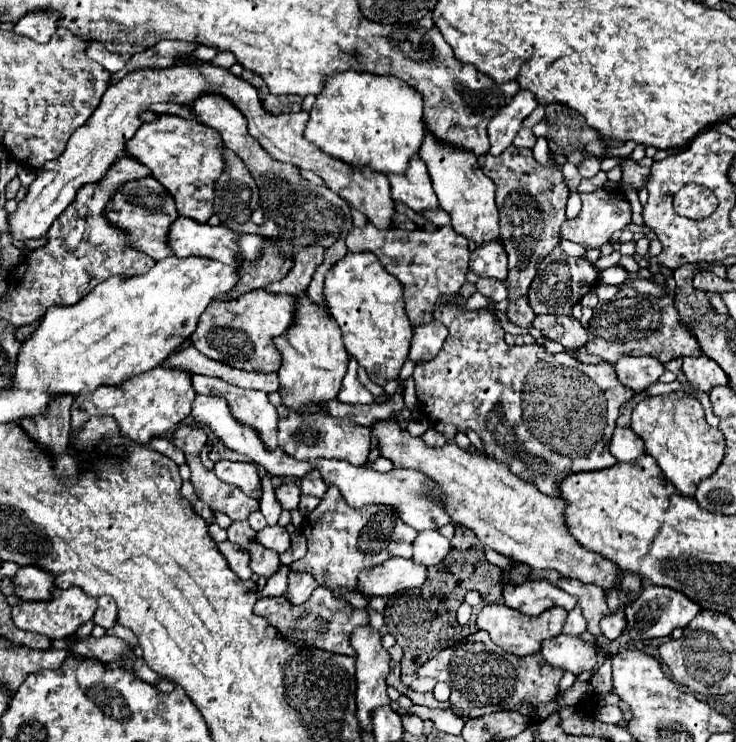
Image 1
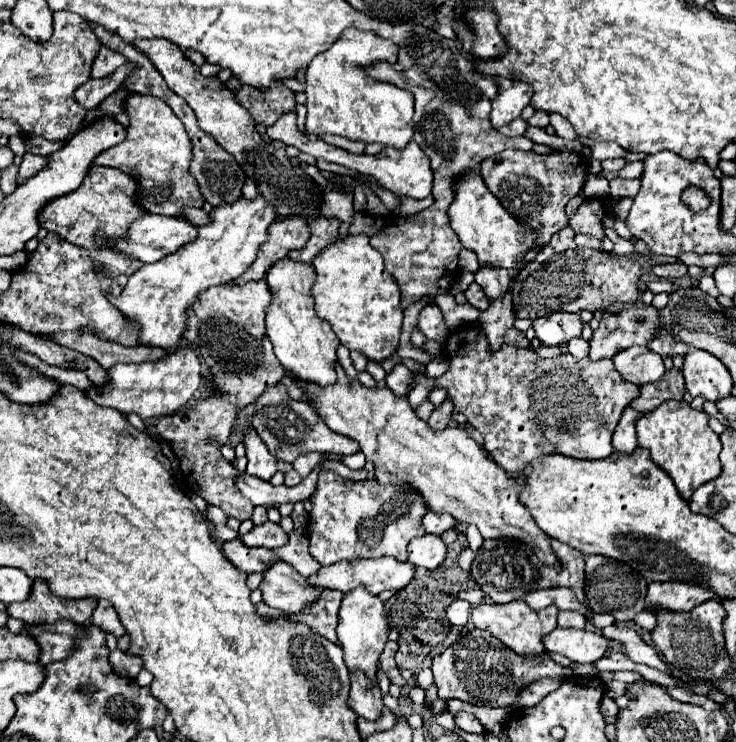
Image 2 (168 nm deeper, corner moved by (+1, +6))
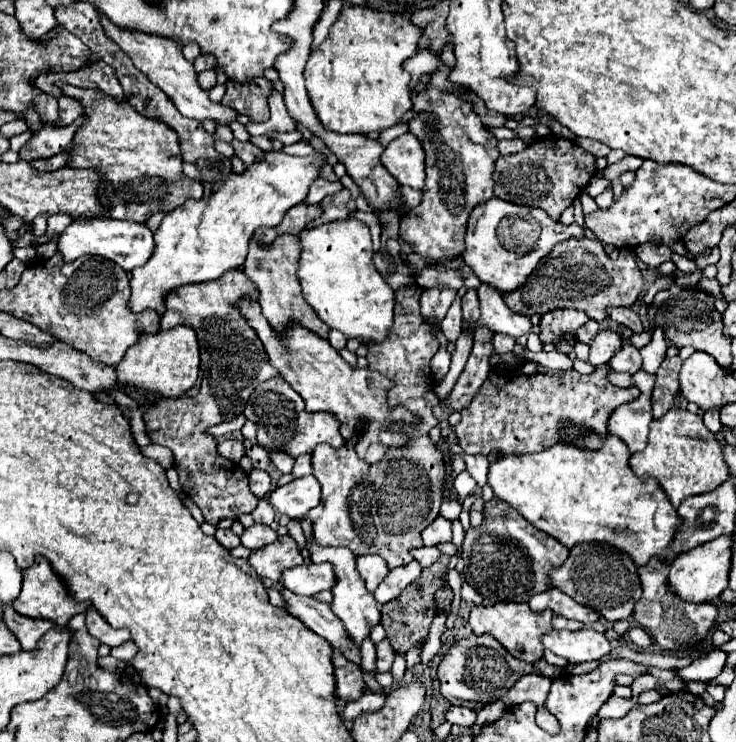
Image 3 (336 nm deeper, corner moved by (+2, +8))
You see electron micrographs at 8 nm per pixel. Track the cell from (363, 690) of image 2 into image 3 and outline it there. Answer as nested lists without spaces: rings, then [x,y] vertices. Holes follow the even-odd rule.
[[[340,650],[332,652],[334,678],[336,678],[336,696],[342,700],[356,700],[362,696],[364,680],[360,666],[348,662]]]

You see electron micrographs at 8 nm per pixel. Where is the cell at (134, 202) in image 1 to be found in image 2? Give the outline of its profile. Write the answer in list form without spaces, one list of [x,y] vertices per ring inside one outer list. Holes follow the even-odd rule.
[[[93,166],[81,188],[71,192],[71,196],[61,196],[49,202],[41,210],[39,224],[75,246],[99,250],[99,244],[95,244],[95,232],[101,230],[105,236],[111,236],[111,240],[115,240],[115,236],[123,236],[123,232],[127,232],[127,224],[131,224],[131,220],[139,220],[139,216],[145,216],[135,196],[137,190],[139,180],[135,180],[131,174],[111,166]]]

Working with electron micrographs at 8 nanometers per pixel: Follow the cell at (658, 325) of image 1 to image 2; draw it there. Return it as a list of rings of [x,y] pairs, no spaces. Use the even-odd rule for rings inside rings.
[[[631,304],[627,310],[621,310],[617,314],[611,312],[603,312],[601,316],[601,324],[599,328],[593,332],[593,338],[589,342],[589,358],[591,360],[599,360],[599,358],[613,358],[617,352],[631,348],[635,344],[649,344],[649,340],[653,340],[659,330],[663,330],[665,324],[659,316],[659,310],[653,308],[651,304]]]

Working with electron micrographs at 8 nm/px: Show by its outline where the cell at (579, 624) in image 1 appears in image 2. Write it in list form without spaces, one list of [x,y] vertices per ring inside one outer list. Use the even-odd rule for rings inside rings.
[[[567,610],[559,612],[559,628],[579,628],[579,630],[583,630],[585,624],[587,624],[587,620],[581,612],[567,612]]]

